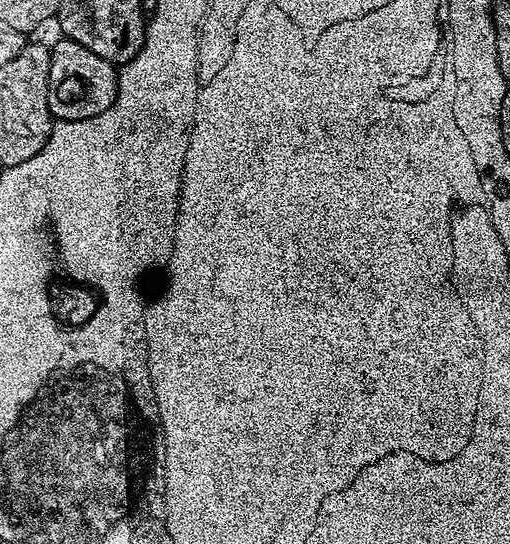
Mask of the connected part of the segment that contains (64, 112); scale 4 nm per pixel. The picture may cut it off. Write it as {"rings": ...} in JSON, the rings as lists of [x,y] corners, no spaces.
{"rings":[[[58,39],[57,45],[52,45],[49,54],[49,93],[47,102],[53,115],[54,121],[59,120],[82,120],[83,118],[95,118],[103,114],[116,100],[117,94],[117,73],[118,69],[111,62],[99,58],[92,50],[87,50],[87,46],[79,46],[79,42]]]}

